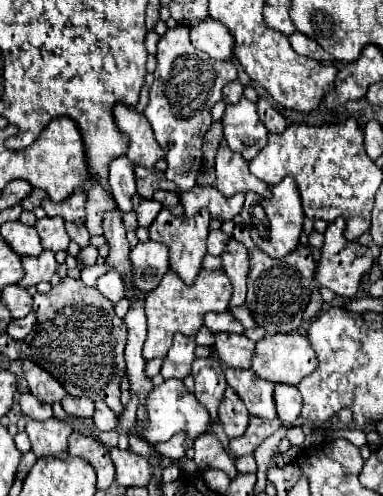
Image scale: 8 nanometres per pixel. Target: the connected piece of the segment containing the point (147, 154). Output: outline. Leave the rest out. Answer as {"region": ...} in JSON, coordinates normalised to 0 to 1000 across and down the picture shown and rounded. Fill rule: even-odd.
{"region":[[[300,212],[295,228],[300,228],[305,256],[342,280],[332,317],[352,333],[405,337],[405,329],[431,317],[431,304],[405,284],[399,260],[394,260],[384,236],[342,216],[326,216],[326,212]]]}

